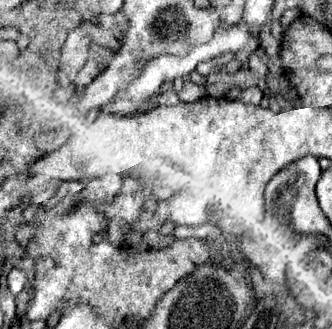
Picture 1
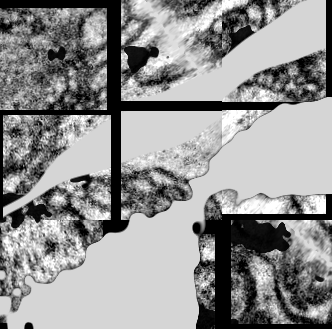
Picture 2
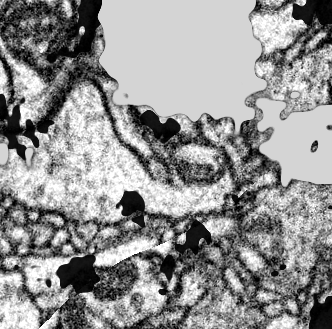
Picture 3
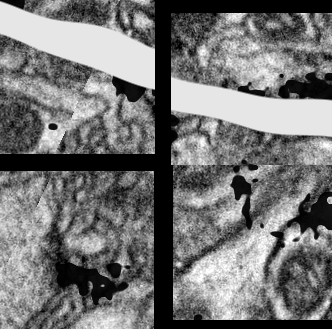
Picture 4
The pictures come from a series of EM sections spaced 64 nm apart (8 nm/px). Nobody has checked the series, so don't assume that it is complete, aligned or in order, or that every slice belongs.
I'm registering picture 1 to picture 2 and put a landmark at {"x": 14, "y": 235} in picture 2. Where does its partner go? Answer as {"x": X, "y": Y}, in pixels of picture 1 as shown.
{"x": 41, "y": 241}

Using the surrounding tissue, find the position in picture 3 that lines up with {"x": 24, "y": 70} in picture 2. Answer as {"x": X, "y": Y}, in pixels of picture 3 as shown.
{"x": 275, "y": 255}

